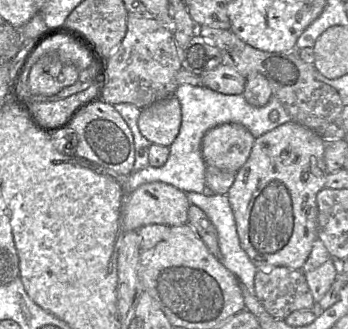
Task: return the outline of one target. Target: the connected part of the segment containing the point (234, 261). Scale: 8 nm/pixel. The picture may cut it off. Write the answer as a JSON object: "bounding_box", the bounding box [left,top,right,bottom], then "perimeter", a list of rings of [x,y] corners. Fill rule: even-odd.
{"bounding_box":[185,192,257,294],"perimeter":[[[185,192],[191,204],[198,206],[216,228],[220,249],[220,261],[255,294],[254,278],[257,267],[240,245],[232,208],[227,194],[205,196],[203,193]]]}

